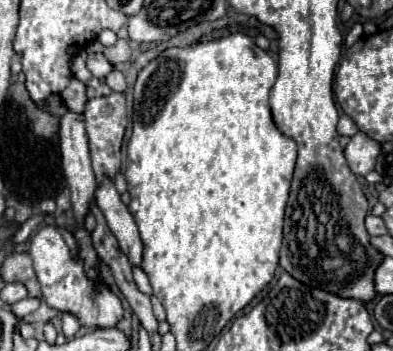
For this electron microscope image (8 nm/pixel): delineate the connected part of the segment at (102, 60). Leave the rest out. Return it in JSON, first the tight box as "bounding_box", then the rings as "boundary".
{"bounding_box":[87,53,115,79],"boundary":[[[91,53],[87,59],[87,67],[97,79],[105,79],[115,69],[115,65],[105,57],[105,53]]]}

